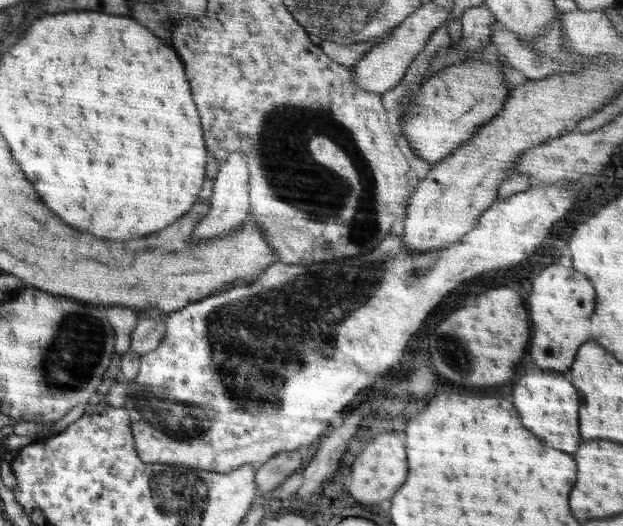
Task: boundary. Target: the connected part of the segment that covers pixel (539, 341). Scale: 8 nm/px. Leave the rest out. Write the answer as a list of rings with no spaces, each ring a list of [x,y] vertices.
[[[552,264],[540,272],[534,280],[530,304],[530,320],[534,336],[530,344],[530,356],[542,370],[566,370],[574,362],[580,344],[590,340],[590,316],[594,312],[594,288],[586,276],[572,268]]]

